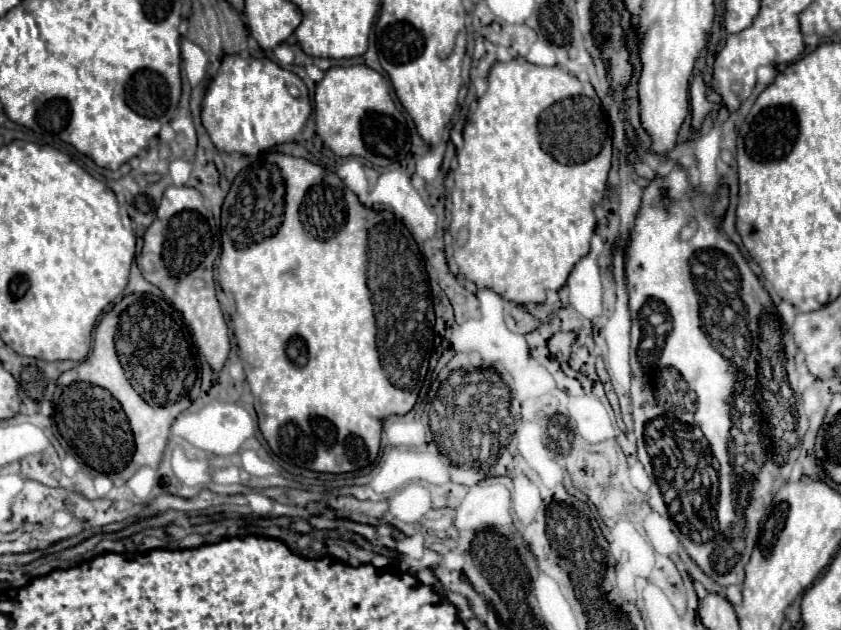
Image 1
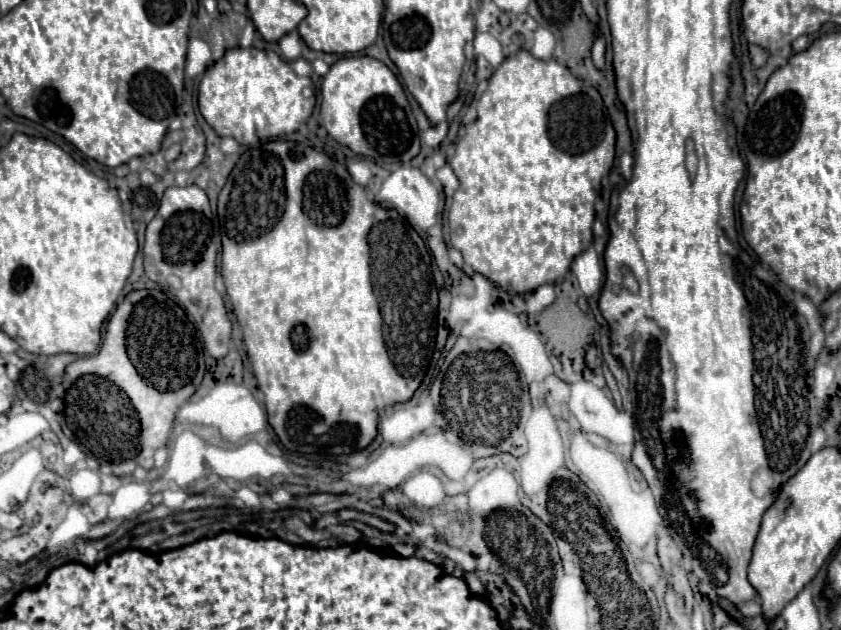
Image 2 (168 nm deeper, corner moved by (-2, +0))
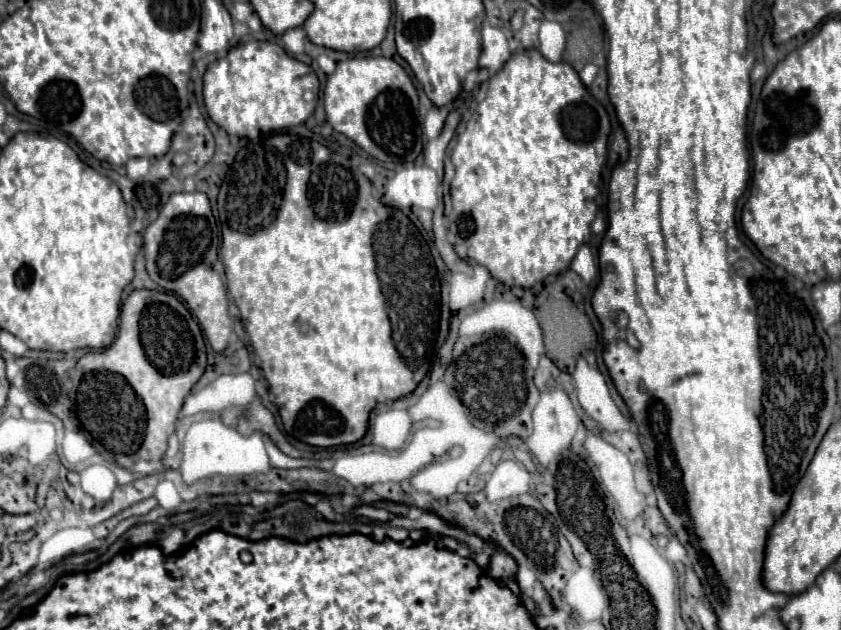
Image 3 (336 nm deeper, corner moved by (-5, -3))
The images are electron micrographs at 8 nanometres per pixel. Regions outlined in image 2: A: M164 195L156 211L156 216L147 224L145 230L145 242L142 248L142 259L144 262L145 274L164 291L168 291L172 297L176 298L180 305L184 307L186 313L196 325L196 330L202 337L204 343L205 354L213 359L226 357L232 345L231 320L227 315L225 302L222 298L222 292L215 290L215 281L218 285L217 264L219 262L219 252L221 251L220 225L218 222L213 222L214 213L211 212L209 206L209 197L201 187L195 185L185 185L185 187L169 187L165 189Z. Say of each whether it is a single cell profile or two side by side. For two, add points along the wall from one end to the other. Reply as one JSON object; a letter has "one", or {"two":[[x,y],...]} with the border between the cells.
{"A":"one"}

